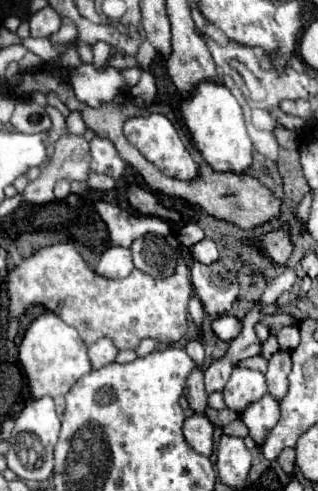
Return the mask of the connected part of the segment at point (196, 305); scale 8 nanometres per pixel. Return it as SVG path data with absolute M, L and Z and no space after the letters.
M191 298L191 302L189 302L189 314L191 314L191 318L193 318L195 326L197 326L197 332L199 332L201 338L203 338L201 324L203 324L203 316L205 316L205 312L203 312L203 306L201 306L201 302L199 302L197 298Z

